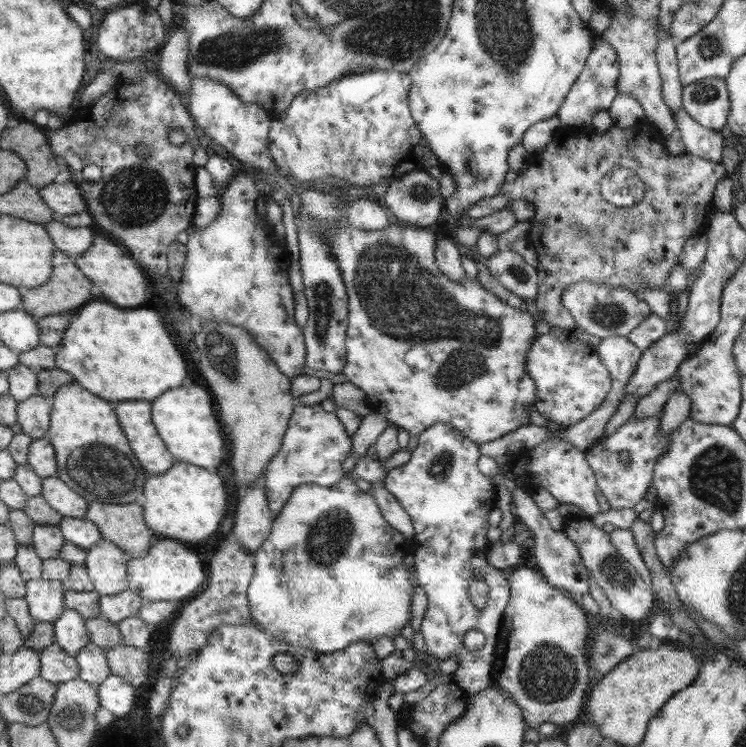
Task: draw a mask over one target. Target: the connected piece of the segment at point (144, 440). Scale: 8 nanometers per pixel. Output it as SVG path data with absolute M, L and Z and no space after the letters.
M150 401L118 402L114 406L132 453L149 473L162 474L176 463L176 458L166 449L152 421Z

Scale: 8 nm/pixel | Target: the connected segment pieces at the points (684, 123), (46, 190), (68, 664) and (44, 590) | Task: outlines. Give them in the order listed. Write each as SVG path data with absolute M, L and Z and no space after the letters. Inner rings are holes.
M683 106L672 112L677 122L678 138L682 141L684 151L720 163L722 148L725 147L722 133L698 124Z
M72 180L63 184L52 183L39 189L42 200L57 215L66 216L77 214L88 210L86 201L82 196L81 190L75 186Z
M58 643L40 650L41 671L39 676L53 683L63 683L79 678L78 662Z
M44 578L25 581L29 613L37 621L54 622L65 610L64 585L59 580Z

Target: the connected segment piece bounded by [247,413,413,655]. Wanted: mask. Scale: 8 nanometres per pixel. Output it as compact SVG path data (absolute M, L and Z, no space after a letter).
M366 415L351 439L351 455L342 463L342 480L334 487L314 483L297 486L279 516L274 516L271 533L255 552L254 576L247 590L251 618L256 626L274 635L276 640L328 655L357 640L373 644L381 636L394 639L411 622L413 582L405 565L410 550L407 540L386 523L371 492L360 490L351 477L356 460L367 455L366 451L375 445L386 426L388 422L384 416Z

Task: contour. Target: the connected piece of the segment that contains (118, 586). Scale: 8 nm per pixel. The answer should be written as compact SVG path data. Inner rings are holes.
M100 537L95 546L91 546L87 551L88 554L83 565L86 567L89 579L95 585L94 591L101 595L113 595L129 588L127 562L131 556L128 553L120 550L113 542L104 537Z

